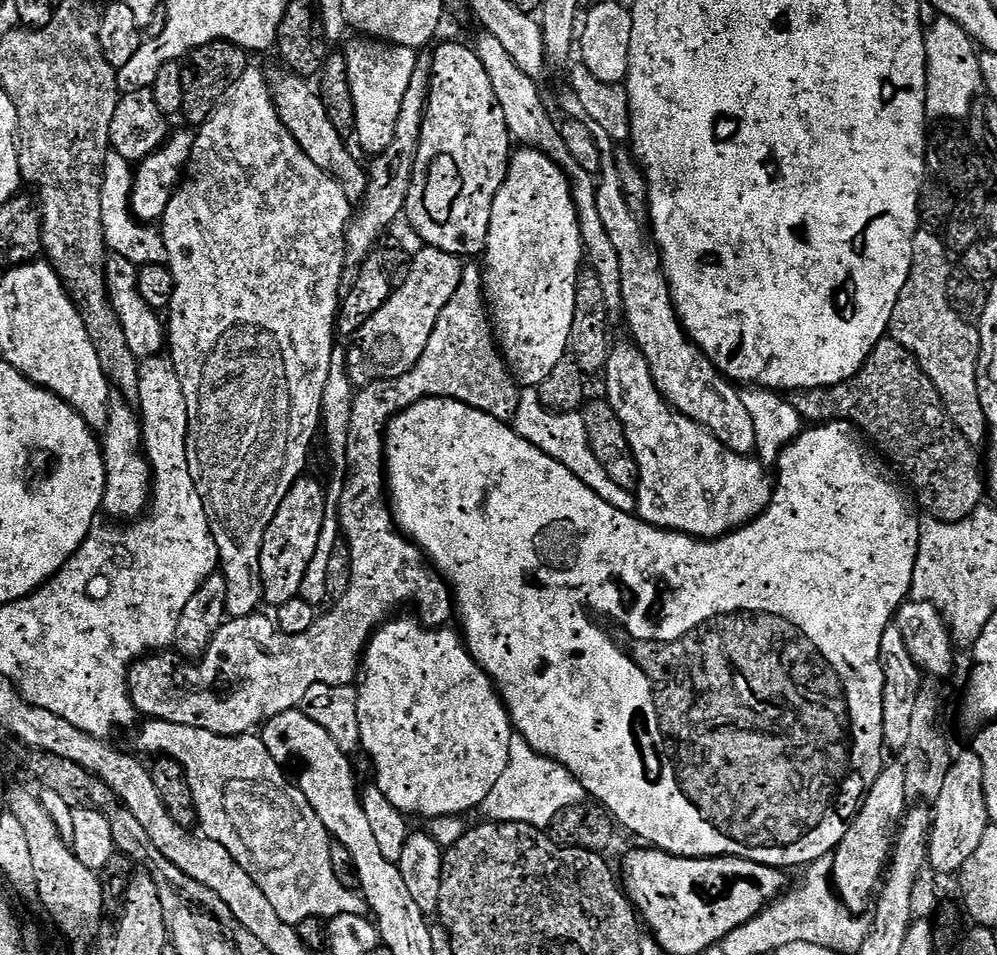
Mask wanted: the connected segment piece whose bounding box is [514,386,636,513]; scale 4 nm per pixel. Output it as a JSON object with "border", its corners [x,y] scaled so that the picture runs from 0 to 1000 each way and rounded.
{"border":[[[530,404],[522,412],[516,447],[520,455],[528,459],[528,463],[532,463],[536,467],[540,467],[540,471],[552,475],[552,480],[556,480],[556,484],[564,484],[564,488],[568,488],[568,492],[572,492],[572,496],[576,496],[584,505],[588,505],[588,509],[592,509],[592,513],[596,513],[596,517],[600,517],[605,524],[612,526],[612,530],[625,536],[637,537],[637,518],[624,513],[624,509],[620,509],[620,505],[616,505],[612,501],[612,496],[608,496],[608,492],[604,492],[604,484],[600,484],[600,480],[596,480],[596,471],[592,469],[592,459],[588,459],[588,442],[581,430],[554,431],[543,421],[541,409],[537,405]]]}

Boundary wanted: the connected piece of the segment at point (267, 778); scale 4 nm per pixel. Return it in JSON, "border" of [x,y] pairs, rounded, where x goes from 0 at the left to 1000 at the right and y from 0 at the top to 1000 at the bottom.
{"border":[[[149,753],[140,762],[140,783],[144,787],[156,787],[160,792],[169,792],[179,797],[185,804],[191,827],[195,831],[197,852],[204,874],[210,880],[219,882],[231,890],[235,903],[259,924],[263,936],[275,953],[279,953],[279,961],[294,970],[307,961],[332,961],[343,957],[364,959],[370,954],[364,937],[360,933],[348,930],[337,918],[337,909],[333,906],[333,888],[335,881],[329,874],[327,865],[323,865],[323,857],[311,844],[307,831],[296,820],[285,814],[278,793],[264,774],[257,769],[243,771],[220,771],[211,764],[203,764],[195,760],[183,760],[165,754]]]}

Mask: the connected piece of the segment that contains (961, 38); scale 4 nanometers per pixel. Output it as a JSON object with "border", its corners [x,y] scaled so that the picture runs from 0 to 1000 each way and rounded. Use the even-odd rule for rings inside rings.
{"border":[[[942,16],[936,26],[927,35],[929,48],[929,73],[931,93],[929,94],[929,115],[932,123],[939,117],[963,117],[970,123],[974,118],[979,99],[984,99],[983,58],[970,31],[952,17]]]}

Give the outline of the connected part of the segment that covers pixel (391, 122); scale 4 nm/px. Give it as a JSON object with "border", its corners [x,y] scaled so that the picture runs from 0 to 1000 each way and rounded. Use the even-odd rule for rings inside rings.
{"border":[[[372,40],[348,43],[349,76],[351,94],[355,98],[355,119],[358,147],[367,158],[380,161],[395,149],[395,132],[399,132],[399,115],[403,115],[403,103],[407,103],[407,90],[415,77],[418,51],[386,45]]]}

